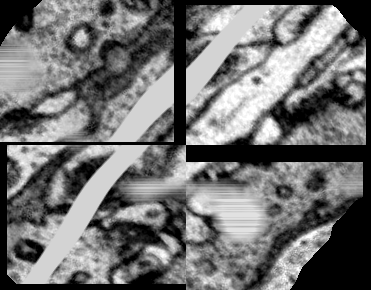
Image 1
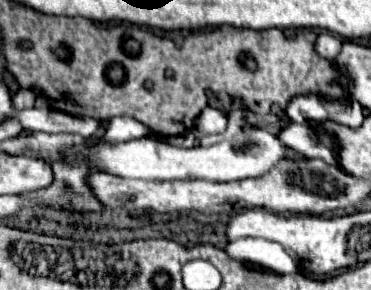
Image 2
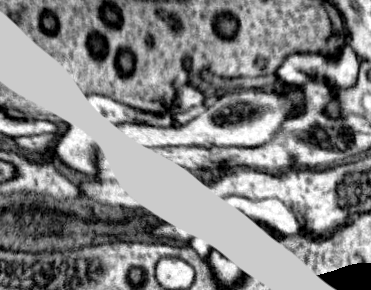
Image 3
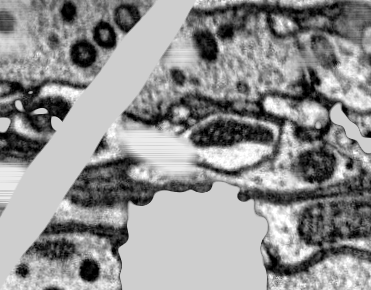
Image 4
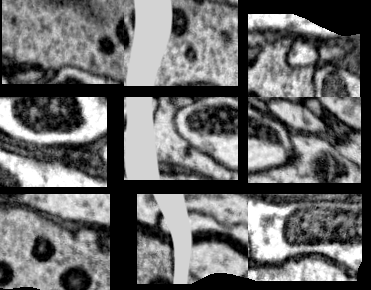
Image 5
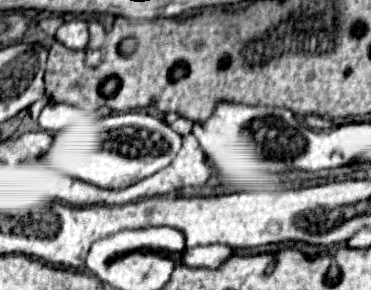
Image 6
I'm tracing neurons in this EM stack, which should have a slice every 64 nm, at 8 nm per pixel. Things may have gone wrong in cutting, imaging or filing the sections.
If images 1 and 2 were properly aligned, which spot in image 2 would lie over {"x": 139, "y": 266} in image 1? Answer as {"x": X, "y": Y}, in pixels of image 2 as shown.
{"x": 331, "y": 103}

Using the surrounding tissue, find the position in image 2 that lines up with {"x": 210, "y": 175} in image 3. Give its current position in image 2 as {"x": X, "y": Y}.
{"x": 215, "y": 214}

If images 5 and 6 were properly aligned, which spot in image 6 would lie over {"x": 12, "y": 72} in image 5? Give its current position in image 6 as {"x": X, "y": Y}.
{"x": 336, "y": 122}

